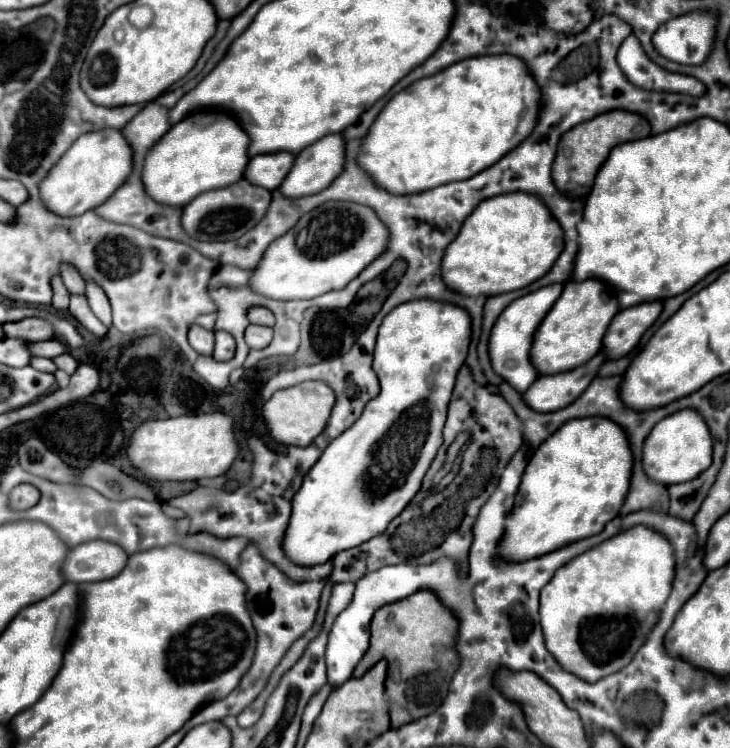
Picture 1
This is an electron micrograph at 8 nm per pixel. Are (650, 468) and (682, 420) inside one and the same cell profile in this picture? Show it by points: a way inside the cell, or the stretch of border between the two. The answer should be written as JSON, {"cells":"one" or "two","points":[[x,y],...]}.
{"cells":"one","points":[[654,475],[662,473],[671,432]]}

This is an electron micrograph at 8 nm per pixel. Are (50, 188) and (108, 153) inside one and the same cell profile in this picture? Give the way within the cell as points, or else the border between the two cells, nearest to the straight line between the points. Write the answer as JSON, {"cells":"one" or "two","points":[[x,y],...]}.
{"cells":"one","points":[[83,153]]}

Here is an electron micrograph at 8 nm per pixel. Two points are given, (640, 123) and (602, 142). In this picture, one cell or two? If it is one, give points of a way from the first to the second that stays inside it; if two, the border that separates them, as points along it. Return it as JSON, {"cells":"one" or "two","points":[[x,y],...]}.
{"cells":"one","points":[[630,124]]}

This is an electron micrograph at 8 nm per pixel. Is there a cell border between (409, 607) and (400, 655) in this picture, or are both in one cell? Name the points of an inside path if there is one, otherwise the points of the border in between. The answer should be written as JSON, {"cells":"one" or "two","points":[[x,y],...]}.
{"cells":"one","points":[[410,631]]}

